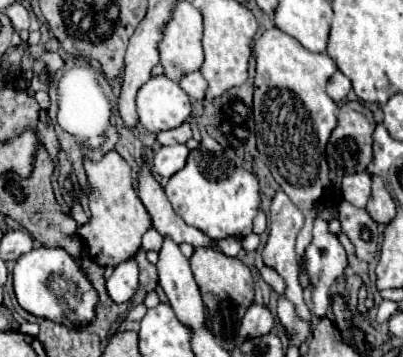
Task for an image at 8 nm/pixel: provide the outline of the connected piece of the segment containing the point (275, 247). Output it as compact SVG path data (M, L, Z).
M277 191L271 203L271 227L269 227L269 239L267 245L263 249L263 263L271 269L275 269L283 281L285 281L285 291L283 297L289 299L295 305L295 313L301 321L311 321L311 313L303 301L303 287L299 283L299 263L297 263L297 253L295 253L295 237L303 227L303 213L293 205L293 201L289 201L289 197L283 191Z

